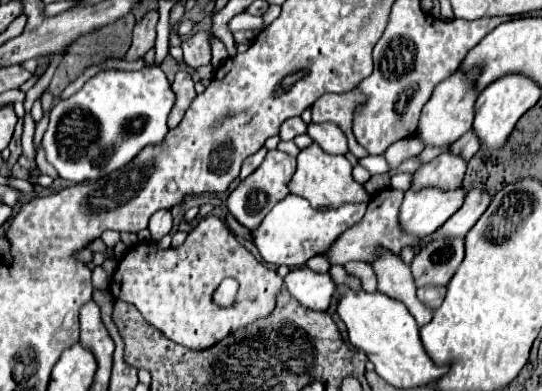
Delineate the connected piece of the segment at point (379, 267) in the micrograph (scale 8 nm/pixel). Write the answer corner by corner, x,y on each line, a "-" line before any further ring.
381,251
379,259
373,263
375,273
377,273
377,281
379,281
379,293
385,293
387,297
393,297
397,301
401,301
409,313
415,317
417,325
423,327
431,321
433,317
433,309
423,305
415,291
417,287
413,285
413,277
411,277
411,269
409,265
405,265
399,255
393,255
389,251

